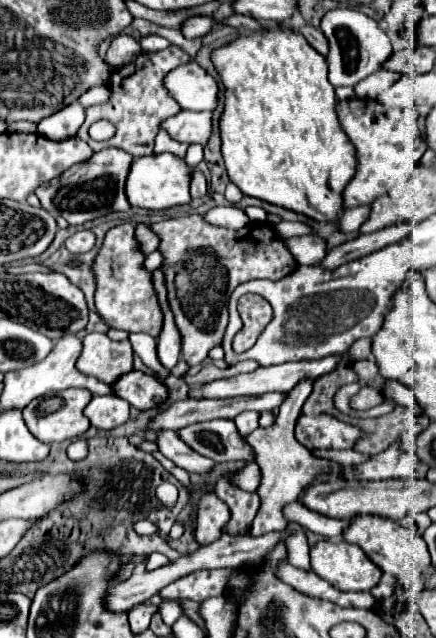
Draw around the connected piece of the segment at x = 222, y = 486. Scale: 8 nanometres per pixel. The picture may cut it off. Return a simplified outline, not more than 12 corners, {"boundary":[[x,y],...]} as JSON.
{"boundary":[[229,474],[215,492],[231,510],[225,532],[247,534],[259,510],[255,492],[231,486]]}

